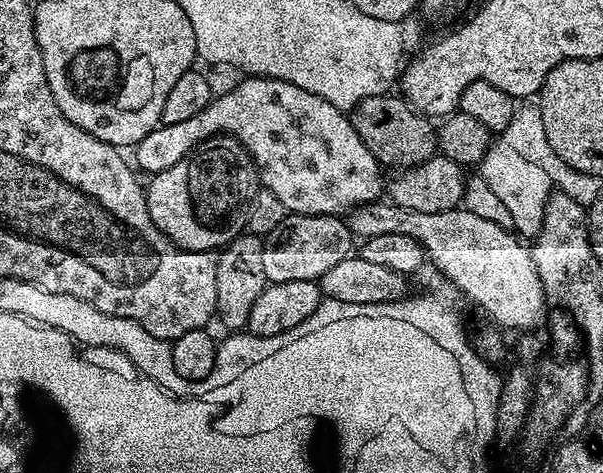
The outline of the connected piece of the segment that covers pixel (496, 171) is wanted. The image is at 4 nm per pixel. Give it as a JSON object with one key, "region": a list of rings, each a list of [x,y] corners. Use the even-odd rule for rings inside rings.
{"region":[[[502,142],[492,143],[483,156],[483,163],[478,165],[477,172],[509,210],[513,217],[514,231],[523,238],[538,236],[545,218],[545,206],[553,191],[549,175],[536,163],[530,163],[528,159],[524,159],[524,155],[517,154],[517,151],[511,150]]]}

